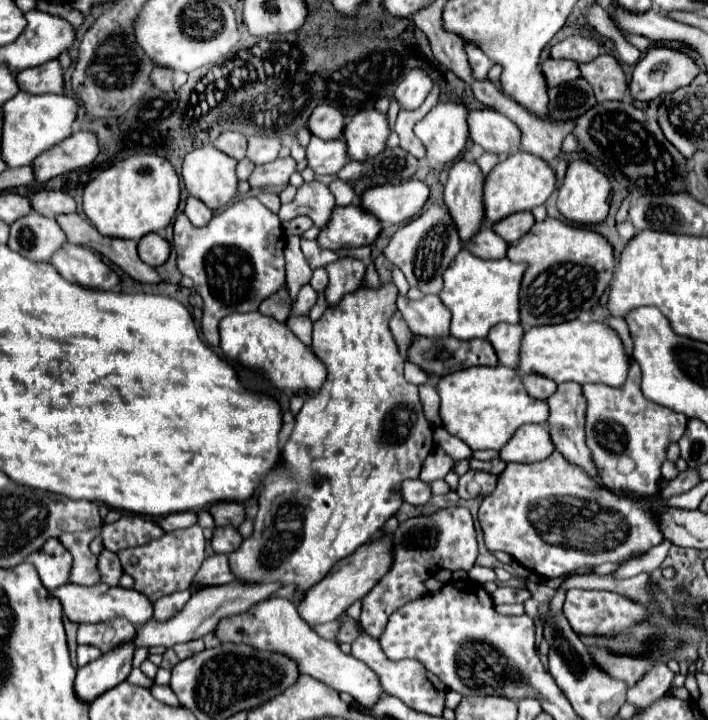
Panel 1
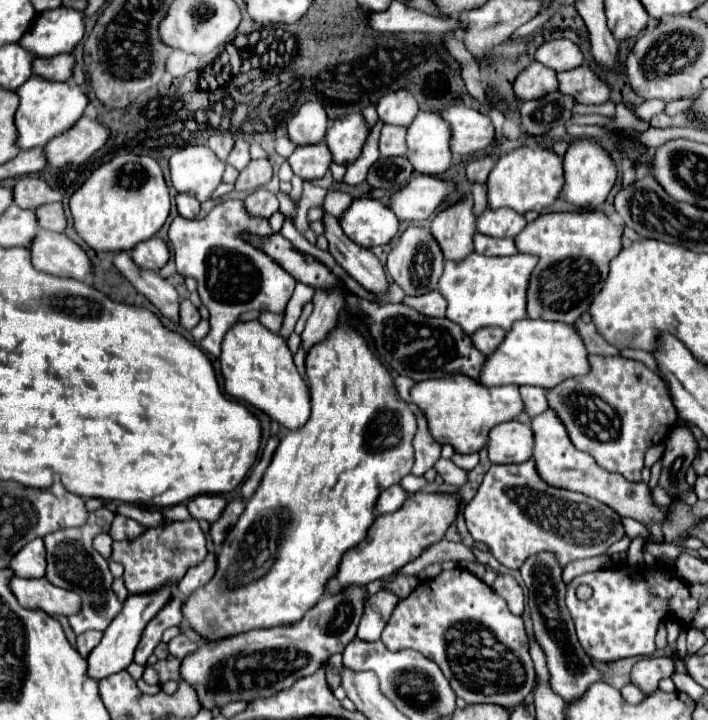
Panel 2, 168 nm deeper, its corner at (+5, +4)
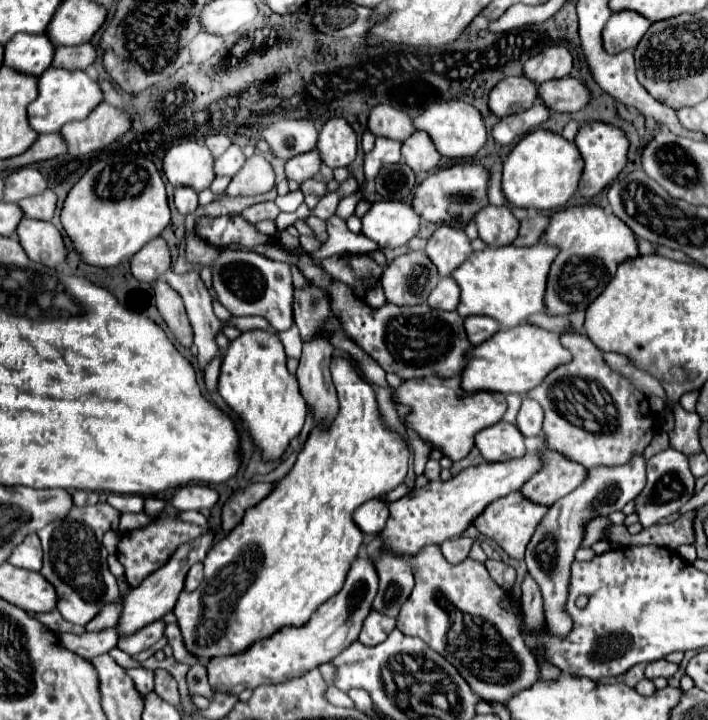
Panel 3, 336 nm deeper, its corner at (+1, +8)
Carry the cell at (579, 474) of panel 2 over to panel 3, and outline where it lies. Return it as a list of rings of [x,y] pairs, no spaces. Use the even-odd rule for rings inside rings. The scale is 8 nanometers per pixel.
[[[539,435],[539,453],[547,457],[547,469],[531,477],[531,481],[523,485],[521,495],[533,503],[549,507],[557,499],[571,493],[571,489],[575,489],[575,485],[583,481],[583,473],[587,473],[587,469],[583,465],[575,465],[573,461],[567,461],[565,457],[559,457],[559,453],[547,451],[541,435]]]

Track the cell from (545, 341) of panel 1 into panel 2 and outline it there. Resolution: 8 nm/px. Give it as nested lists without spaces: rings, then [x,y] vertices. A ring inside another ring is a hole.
[[[521,319],[507,331],[505,341],[499,345],[495,353],[487,357],[487,369],[481,373],[483,385],[535,385],[551,389],[553,385],[563,383],[569,377],[587,375],[591,371],[589,351],[575,329],[569,323],[555,323],[555,321],[533,321]]]

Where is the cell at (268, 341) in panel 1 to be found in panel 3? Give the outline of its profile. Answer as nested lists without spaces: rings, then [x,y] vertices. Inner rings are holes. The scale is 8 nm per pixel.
[[[261,329],[243,331],[233,339],[221,363],[219,395],[241,417],[263,461],[281,459],[289,441],[301,433],[307,417],[307,405],[299,397],[299,383],[287,371],[285,363],[287,357],[279,337]]]

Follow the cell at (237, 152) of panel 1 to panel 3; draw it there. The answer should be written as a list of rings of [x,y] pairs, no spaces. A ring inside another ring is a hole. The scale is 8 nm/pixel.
[[[209,135],[207,139],[205,139],[205,145],[209,147],[209,151],[211,151],[211,155],[217,159],[219,155],[223,155],[227,149],[229,149],[229,145],[231,145],[231,139],[227,137],[227,135]]]

